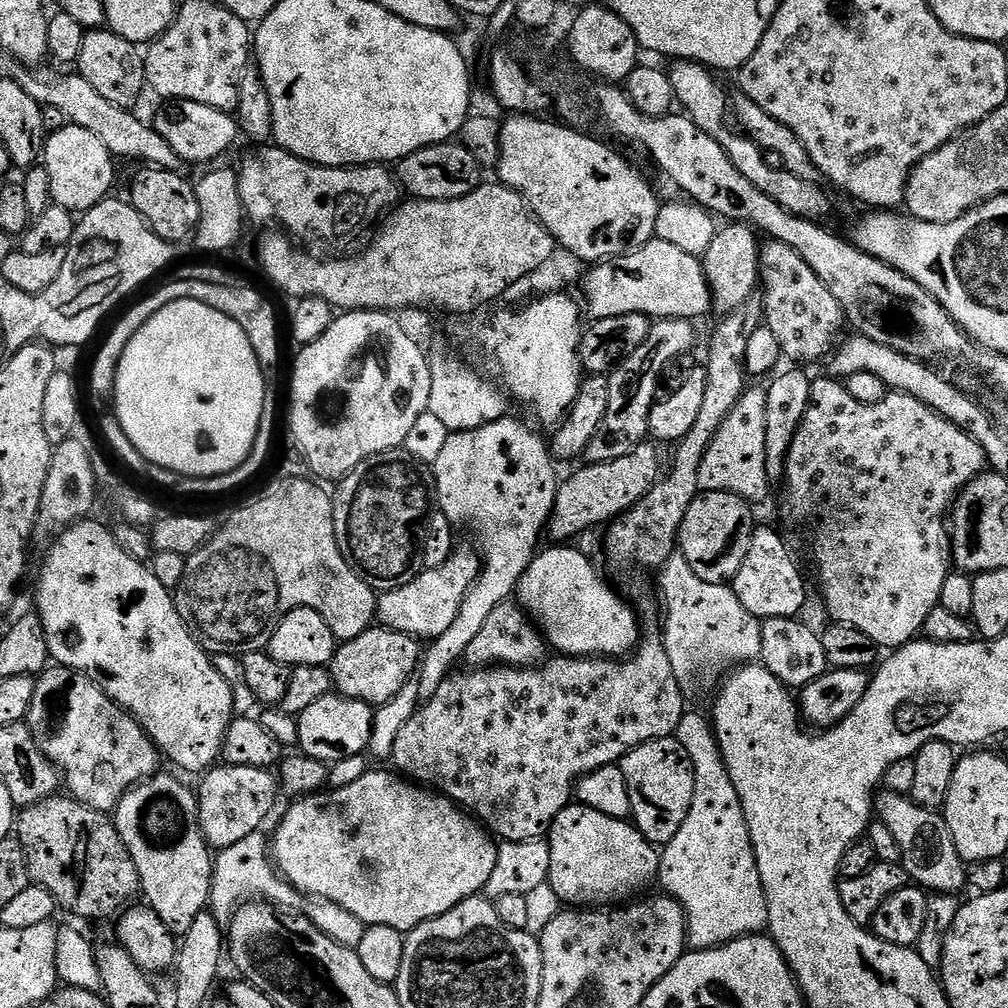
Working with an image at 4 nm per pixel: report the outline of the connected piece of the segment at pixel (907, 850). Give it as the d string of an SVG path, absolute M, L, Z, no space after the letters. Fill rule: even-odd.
M887 790L875 797L874 808L878 819L893 832L898 847L902 849L904 868L919 887L932 894L960 894L965 891L968 883L966 861L958 854L958 846L954 846L954 838L939 811L918 806L911 795Z

